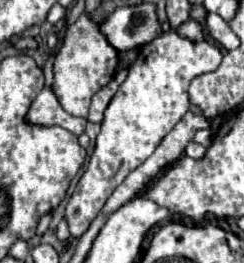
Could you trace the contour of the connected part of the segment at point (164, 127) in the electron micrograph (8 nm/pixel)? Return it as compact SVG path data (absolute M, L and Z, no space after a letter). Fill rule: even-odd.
M175 30L157 36L139 50L139 56L131 64L125 82L119 86L105 110L89 166L67 202L65 220L71 236L79 238L99 214L109 194L125 180L129 172L133 172L153 154L159 142L189 110L189 82L199 74L213 72L221 64L221 58L223 54L213 42L205 40L195 44L181 38Z

